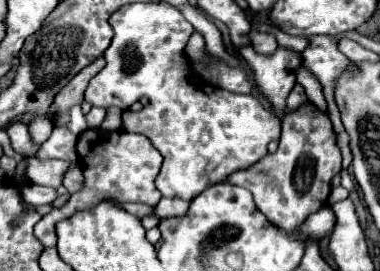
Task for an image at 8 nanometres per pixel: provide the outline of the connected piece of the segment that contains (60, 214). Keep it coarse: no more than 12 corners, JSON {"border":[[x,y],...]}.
{"border":[[89,127],[77,139],[83,187],[43,215],[57,221],[99,201],[157,205],[163,157],[145,135]]}

